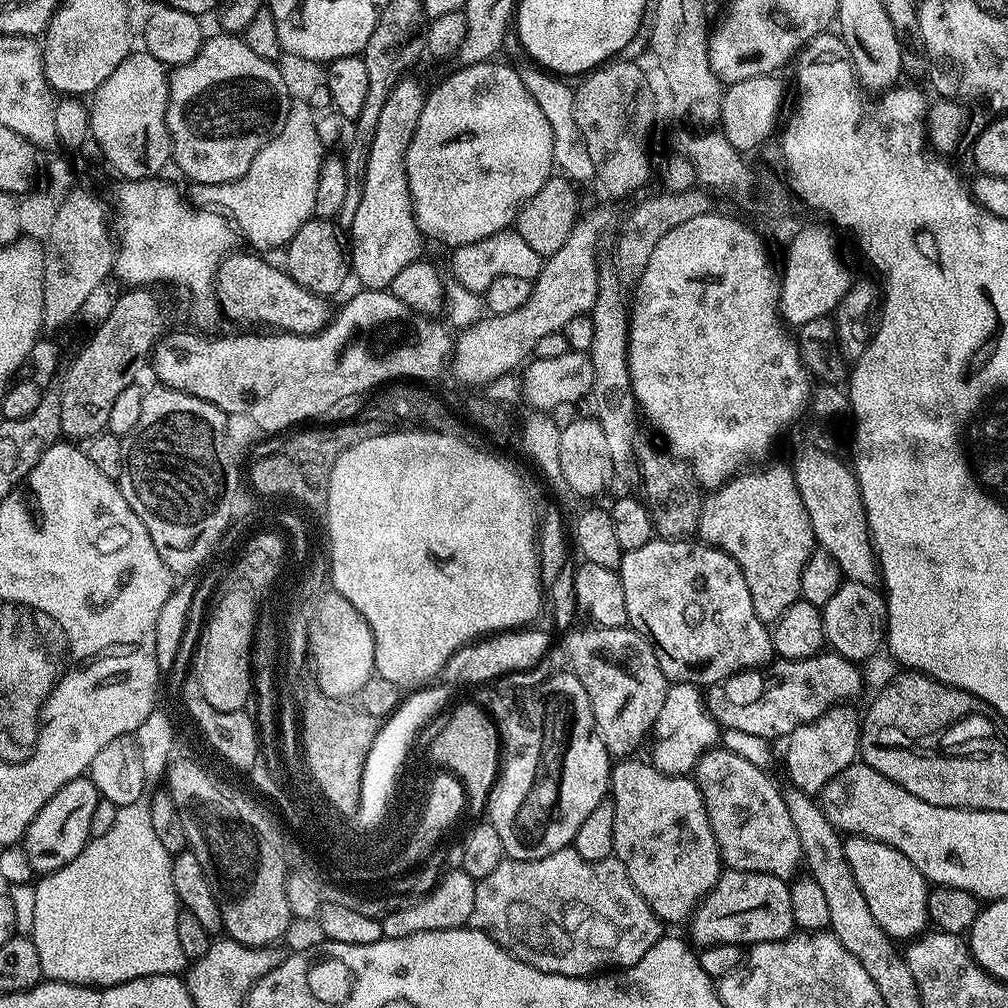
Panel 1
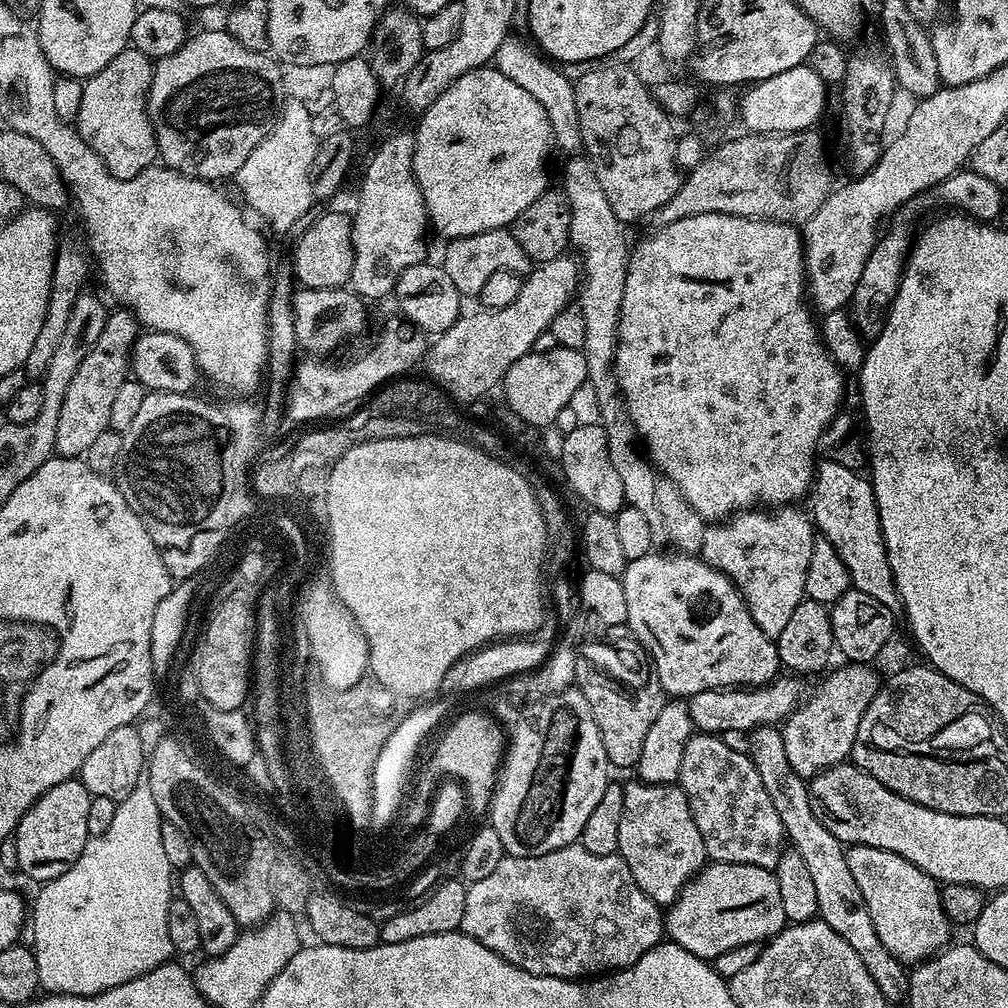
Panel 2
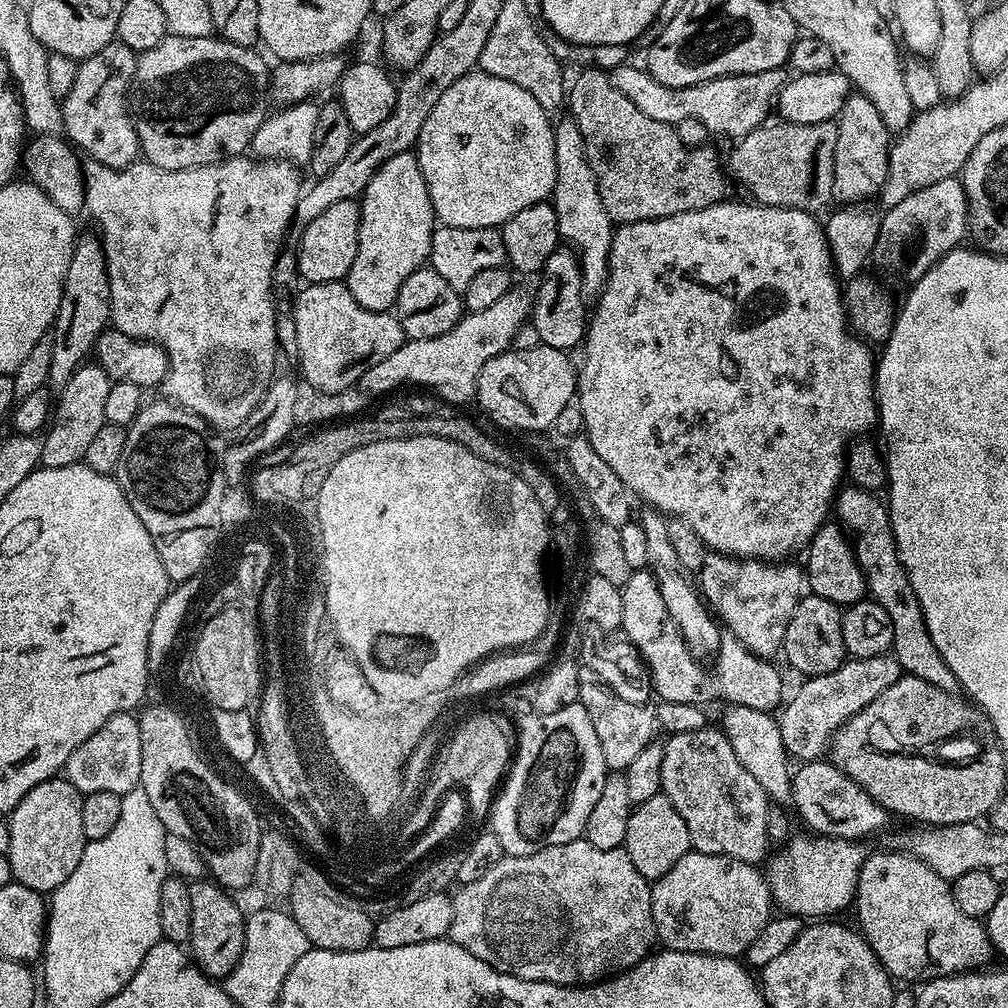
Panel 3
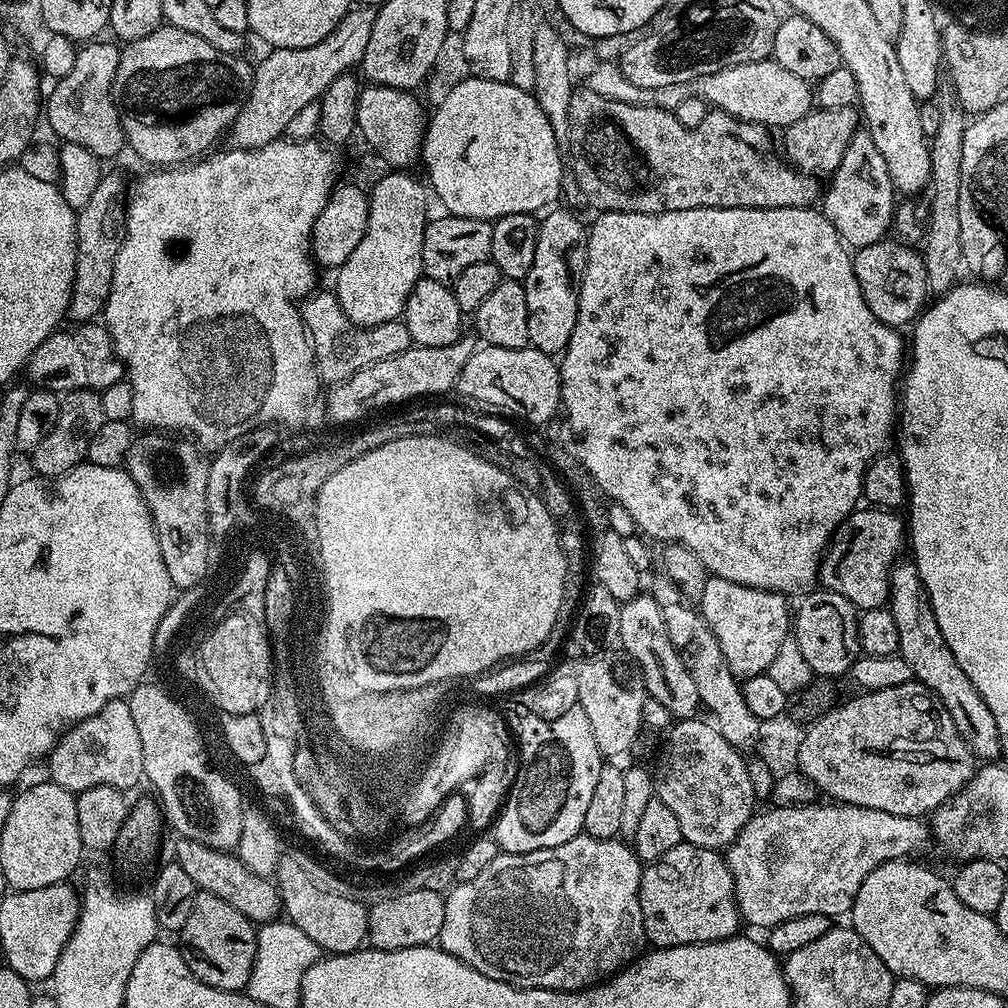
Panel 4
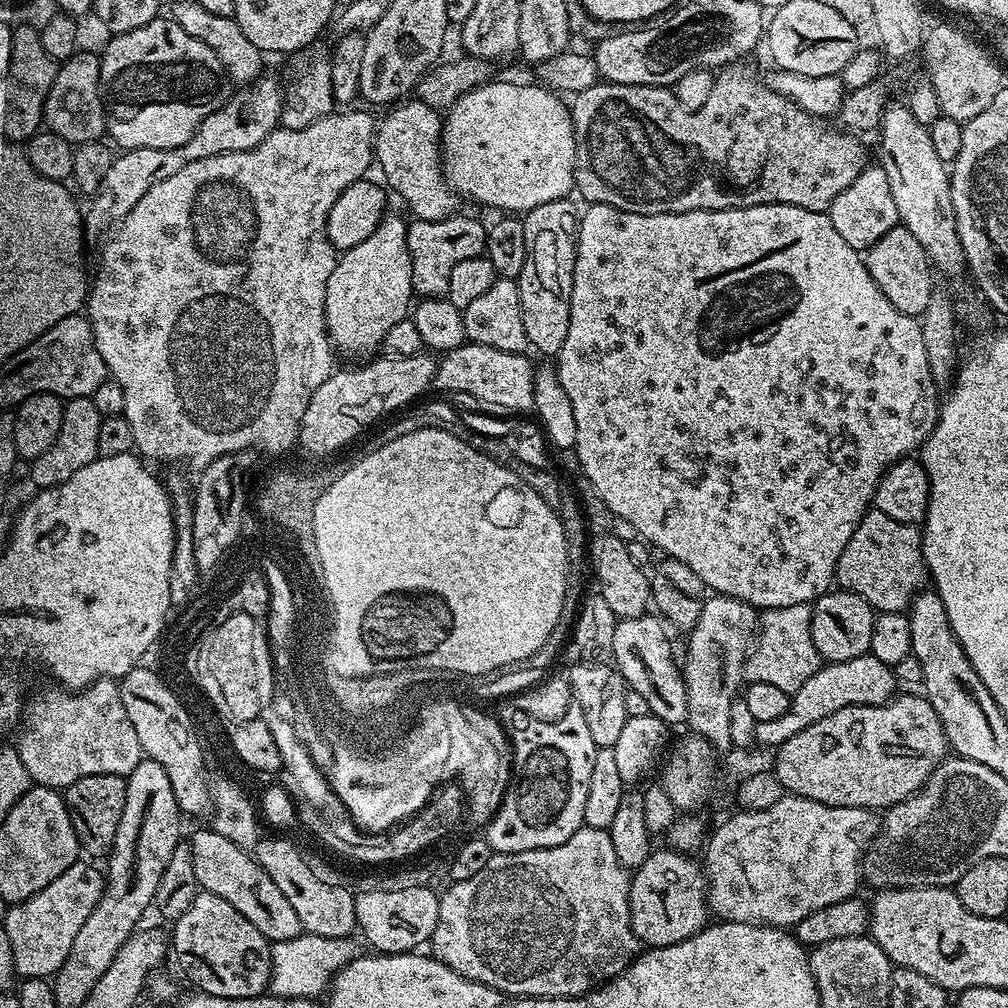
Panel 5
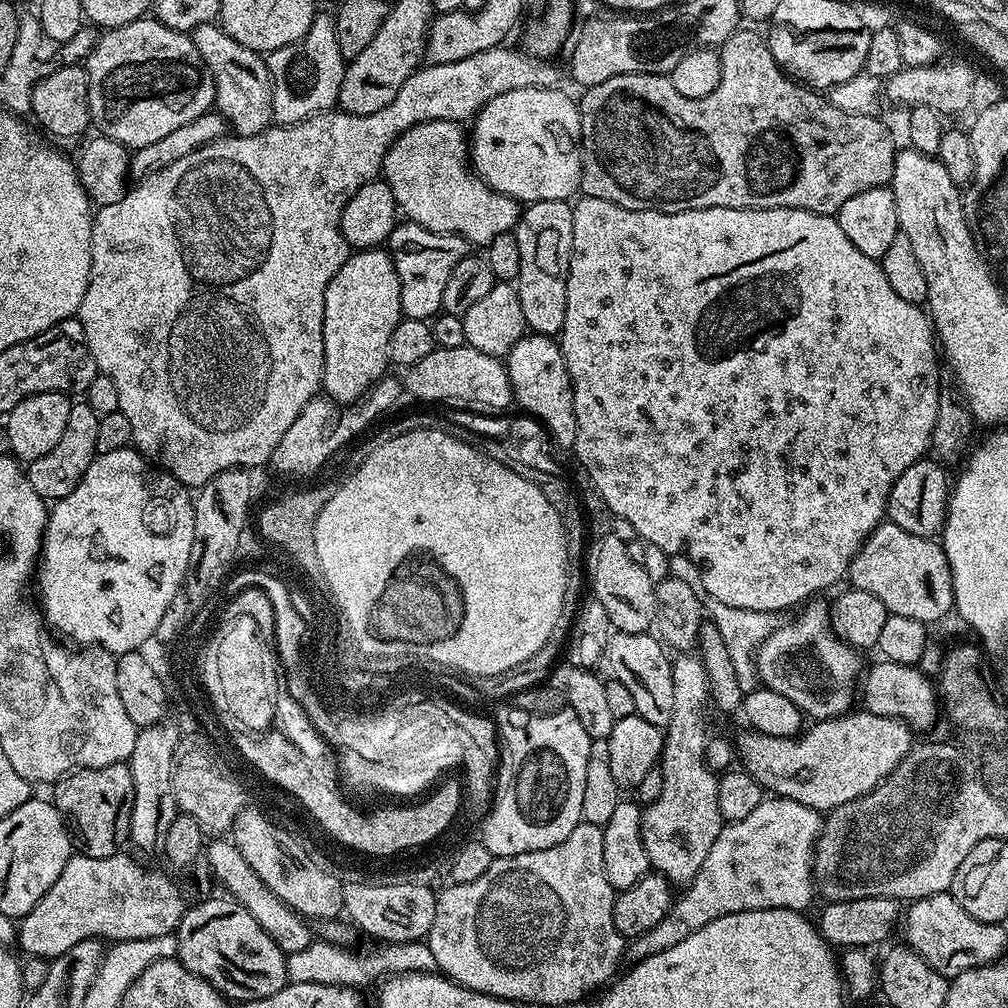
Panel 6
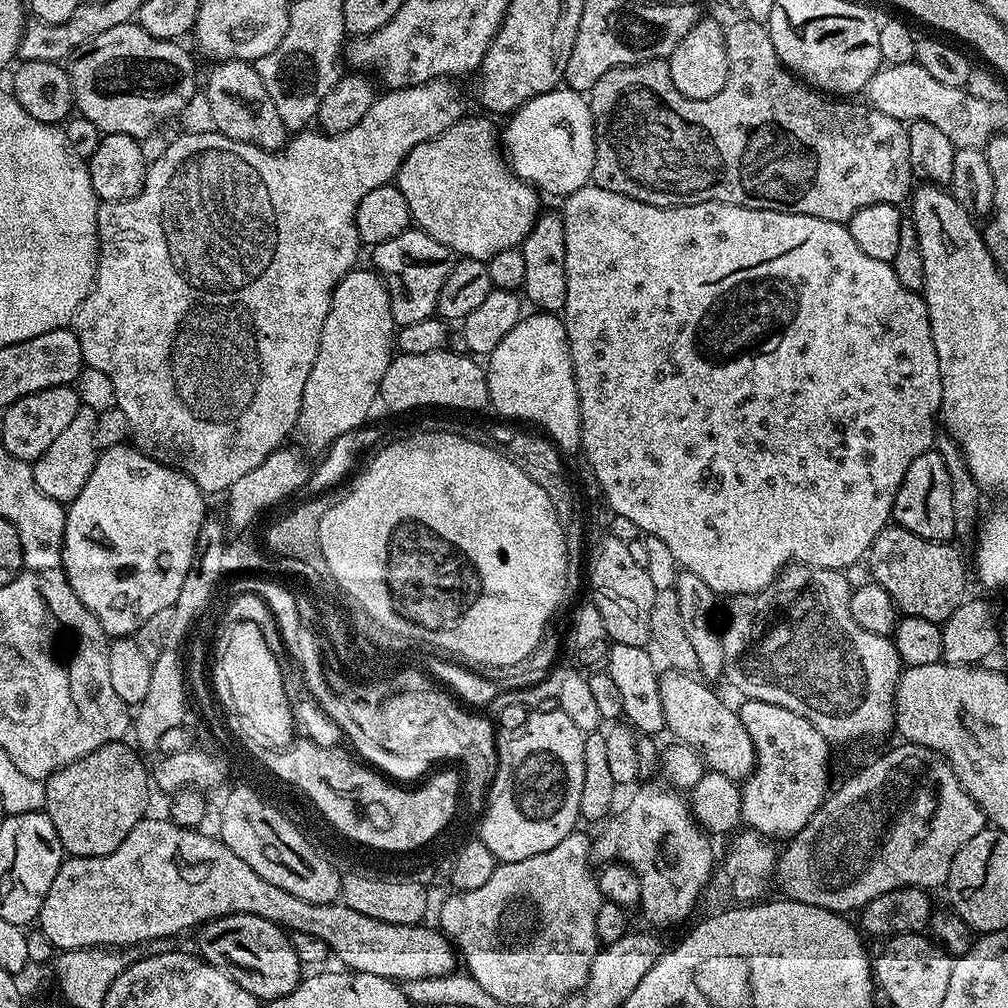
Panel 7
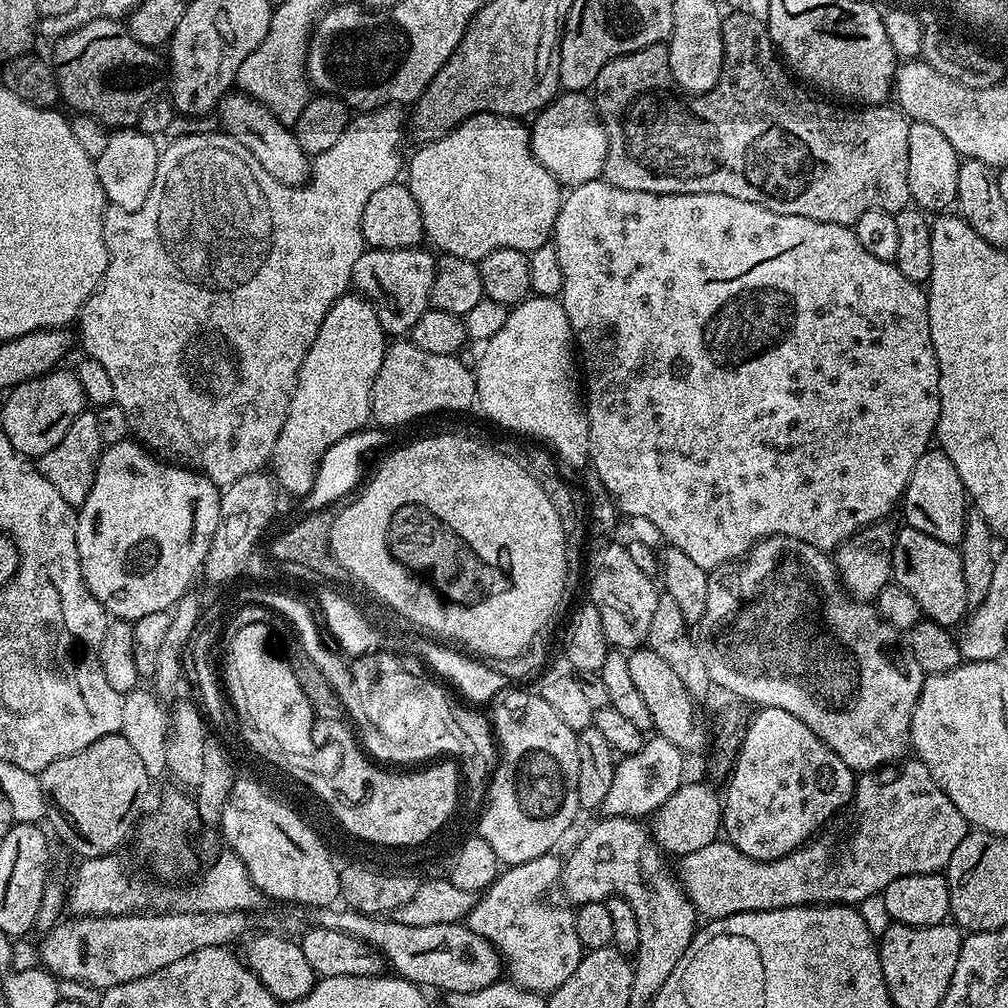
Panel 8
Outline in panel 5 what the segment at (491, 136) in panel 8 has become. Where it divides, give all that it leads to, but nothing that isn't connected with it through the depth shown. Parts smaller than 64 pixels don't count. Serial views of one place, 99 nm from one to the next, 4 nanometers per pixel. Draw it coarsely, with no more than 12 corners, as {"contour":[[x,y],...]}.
{"contour":[[419,98],[379,117],[374,160],[415,219],[444,220],[441,113]]}

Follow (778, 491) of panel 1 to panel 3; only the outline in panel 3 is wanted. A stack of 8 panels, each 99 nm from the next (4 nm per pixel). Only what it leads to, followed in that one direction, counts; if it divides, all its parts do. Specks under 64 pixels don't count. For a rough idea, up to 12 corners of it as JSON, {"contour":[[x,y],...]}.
{"contour":[[709,551],[698,573],[708,607],[772,658],[802,595],[792,562]]}

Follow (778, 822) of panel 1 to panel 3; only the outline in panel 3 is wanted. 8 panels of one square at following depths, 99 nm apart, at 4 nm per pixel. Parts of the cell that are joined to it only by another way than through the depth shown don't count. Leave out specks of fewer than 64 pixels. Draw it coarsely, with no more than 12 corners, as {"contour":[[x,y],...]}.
{"contour":[[719,727],[663,741],[693,849],[755,865],[770,801]]}

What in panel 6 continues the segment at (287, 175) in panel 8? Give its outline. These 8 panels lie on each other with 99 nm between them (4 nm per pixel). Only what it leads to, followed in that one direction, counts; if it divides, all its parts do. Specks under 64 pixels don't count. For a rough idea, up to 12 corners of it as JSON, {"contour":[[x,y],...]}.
{"contour":[[216,22],[190,35],[237,136],[273,127],[261,53]]}

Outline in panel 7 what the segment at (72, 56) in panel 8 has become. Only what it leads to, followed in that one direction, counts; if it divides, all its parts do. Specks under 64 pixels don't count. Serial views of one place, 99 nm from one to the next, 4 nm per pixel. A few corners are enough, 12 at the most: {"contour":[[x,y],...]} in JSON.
{"contour":[[114,26],[66,64],[97,133],[147,141],[196,96],[175,40]]}

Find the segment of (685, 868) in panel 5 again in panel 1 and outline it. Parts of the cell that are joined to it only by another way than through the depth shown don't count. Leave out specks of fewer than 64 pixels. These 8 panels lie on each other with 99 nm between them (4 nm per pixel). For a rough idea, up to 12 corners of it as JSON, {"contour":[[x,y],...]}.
{"contour":[[723,871],[690,920],[699,947],[778,944],[787,881]]}

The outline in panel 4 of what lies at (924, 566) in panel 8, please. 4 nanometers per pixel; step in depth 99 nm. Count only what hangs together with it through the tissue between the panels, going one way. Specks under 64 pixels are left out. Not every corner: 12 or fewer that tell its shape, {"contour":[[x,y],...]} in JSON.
{"contour":[[864,506],[820,560],[819,587],[885,607],[906,524]]}

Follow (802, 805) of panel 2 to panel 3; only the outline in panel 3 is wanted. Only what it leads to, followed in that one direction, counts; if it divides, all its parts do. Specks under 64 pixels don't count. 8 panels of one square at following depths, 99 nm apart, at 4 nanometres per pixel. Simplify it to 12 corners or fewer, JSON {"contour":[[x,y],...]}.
{"contour":[[733,703],[722,731],[773,805],[793,769],[772,712]]}

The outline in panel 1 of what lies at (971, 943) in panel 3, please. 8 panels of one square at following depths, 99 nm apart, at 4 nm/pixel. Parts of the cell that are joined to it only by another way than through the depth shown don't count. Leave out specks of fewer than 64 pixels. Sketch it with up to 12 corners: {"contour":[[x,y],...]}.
{"contour":[[881,840],[844,857],[874,922],[897,942],[929,927],[930,884]]}

